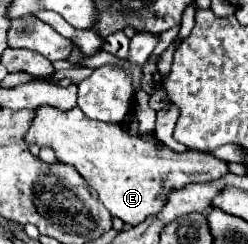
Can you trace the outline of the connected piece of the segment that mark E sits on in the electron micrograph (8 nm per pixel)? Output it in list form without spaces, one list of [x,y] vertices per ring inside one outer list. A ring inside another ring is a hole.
[[[40,105],[34,111],[32,125],[24,139],[28,145],[54,149],[58,161],[72,165],[98,193],[98,201],[110,211],[110,215],[120,217],[132,227],[146,217],[156,215],[174,187],[184,187],[194,181],[214,181],[230,171],[228,161],[210,153],[176,153],[168,147],[154,147],[142,137],[130,137],[116,123],[100,123],[86,117],[80,107],[62,111],[52,105]]]

